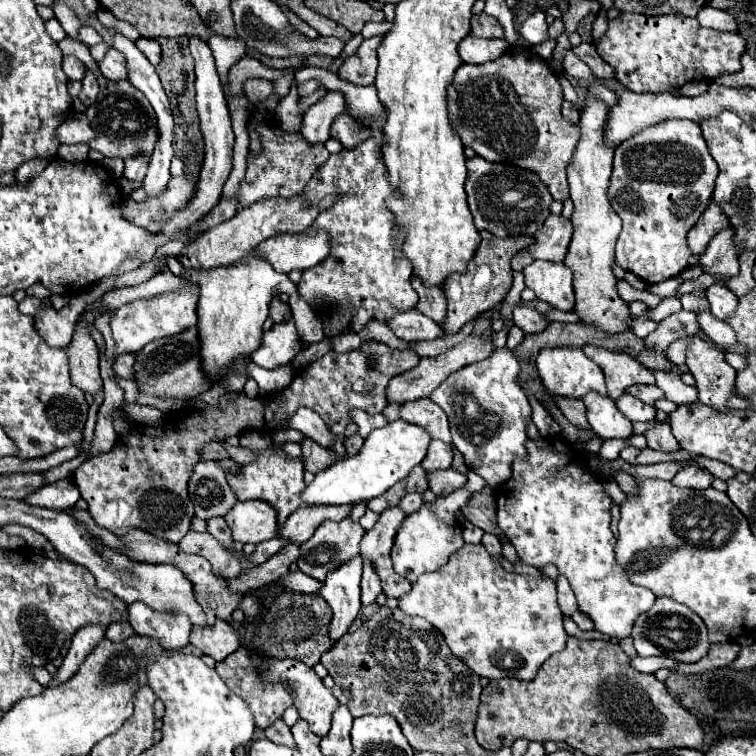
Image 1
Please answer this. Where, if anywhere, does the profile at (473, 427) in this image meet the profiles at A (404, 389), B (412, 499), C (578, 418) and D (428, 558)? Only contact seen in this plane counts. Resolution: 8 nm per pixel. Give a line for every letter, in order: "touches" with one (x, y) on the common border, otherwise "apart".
A: touches (457, 370)
B: apart
C: apart
D: touches (479, 475)

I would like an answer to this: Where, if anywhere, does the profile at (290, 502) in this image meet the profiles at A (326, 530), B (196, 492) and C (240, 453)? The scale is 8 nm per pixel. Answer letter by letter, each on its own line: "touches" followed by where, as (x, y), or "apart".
A: apart
B: touches (229, 484)
C: touches (250, 460)

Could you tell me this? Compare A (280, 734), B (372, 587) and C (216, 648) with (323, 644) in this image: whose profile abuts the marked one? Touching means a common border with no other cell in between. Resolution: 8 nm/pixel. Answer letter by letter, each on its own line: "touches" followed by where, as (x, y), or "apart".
A: touches (273, 722)
B: apart
C: touches (229, 654)

